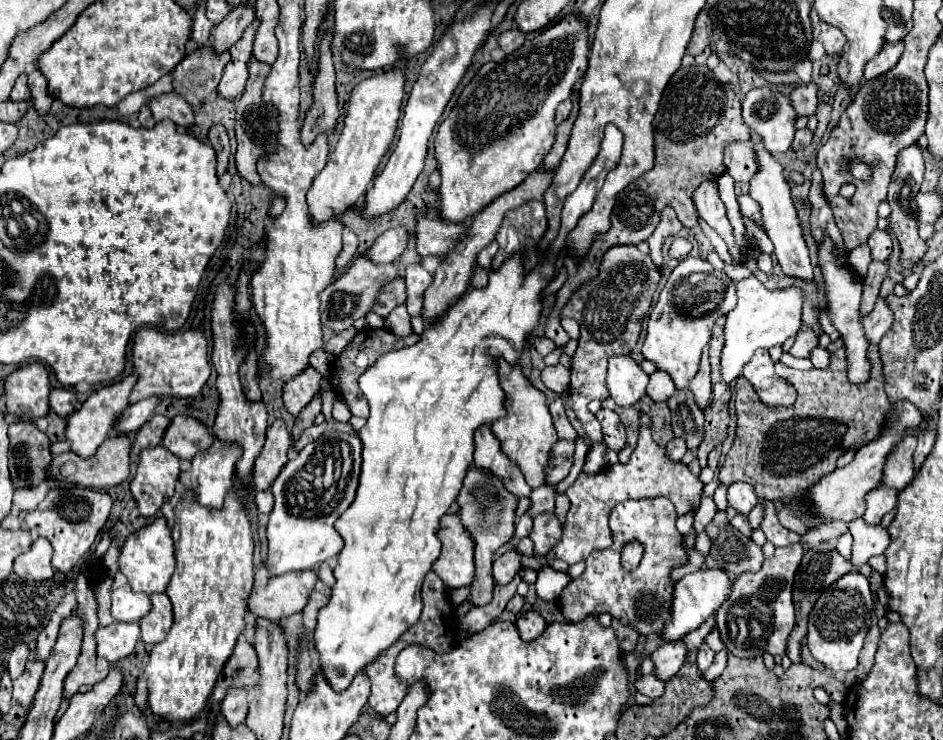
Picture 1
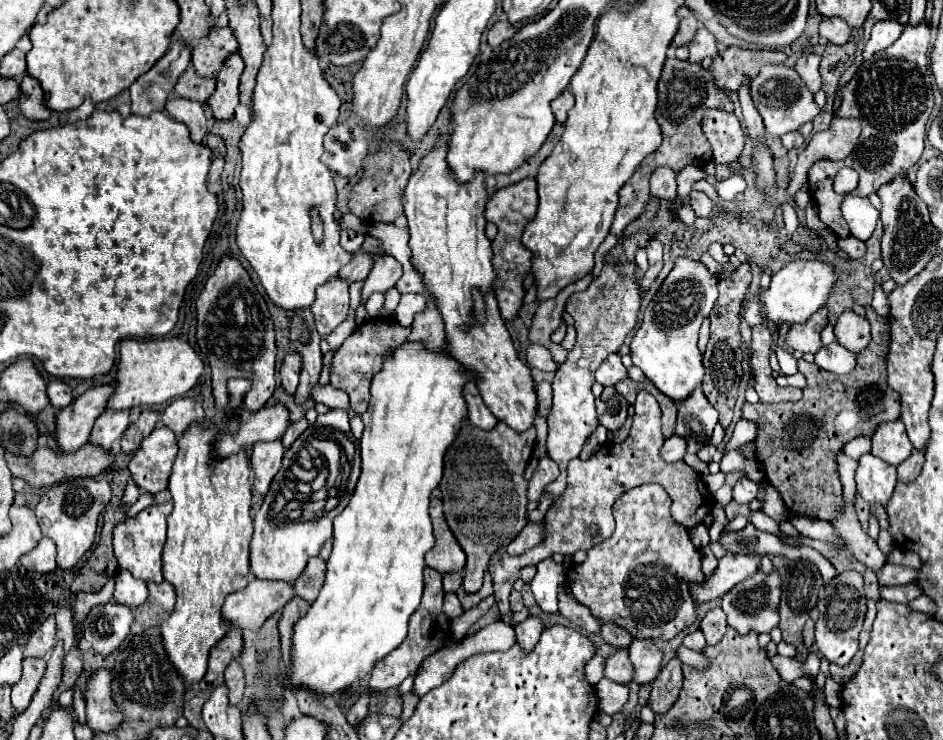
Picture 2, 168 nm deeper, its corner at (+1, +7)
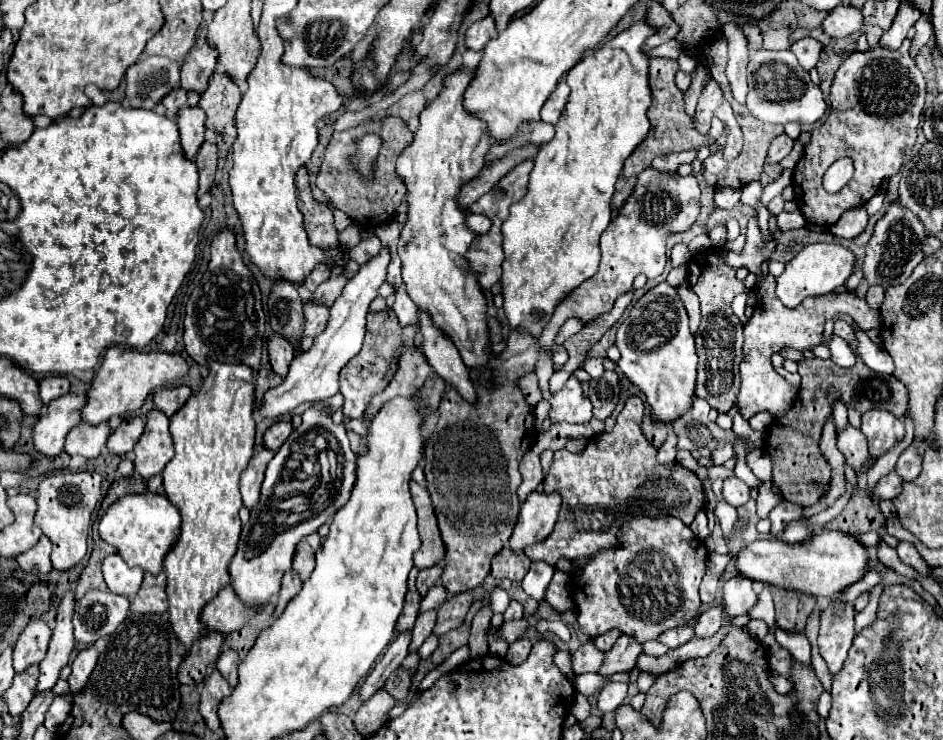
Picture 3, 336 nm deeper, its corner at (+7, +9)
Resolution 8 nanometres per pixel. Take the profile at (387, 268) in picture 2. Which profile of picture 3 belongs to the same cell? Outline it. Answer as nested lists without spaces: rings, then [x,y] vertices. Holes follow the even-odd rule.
[[[370,238],[370,240],[362,240],[358,246],[354,246],[350,250],[350,256],[352,256],[352,260],[356,260],[362,266],[362,264],[368,264],[374,256],[378,256],[378,250],[380,250],[378,240]]]

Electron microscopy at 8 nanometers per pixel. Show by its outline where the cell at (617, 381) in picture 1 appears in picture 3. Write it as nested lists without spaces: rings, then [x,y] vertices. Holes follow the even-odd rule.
[[[590,358],[584,362],[584,370],[592,376],[592,378],[598,378],[604,374],[604,358]]]

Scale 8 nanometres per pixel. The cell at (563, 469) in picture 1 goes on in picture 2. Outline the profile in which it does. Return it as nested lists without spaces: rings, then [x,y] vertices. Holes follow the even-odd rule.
[[[542,458],[538,462],[538,468],[534,470],[530,482],[528,482],[528,500],[536,502],[540,500],[544,488],[558,476],[558,466],[550,458]]]

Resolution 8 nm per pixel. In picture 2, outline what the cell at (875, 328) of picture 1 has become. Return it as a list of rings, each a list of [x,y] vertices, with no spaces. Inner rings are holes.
[[[846,310],[836,322],[836,342],[850,352],[860,352],[870,342],[870,324],[856,312]]]

